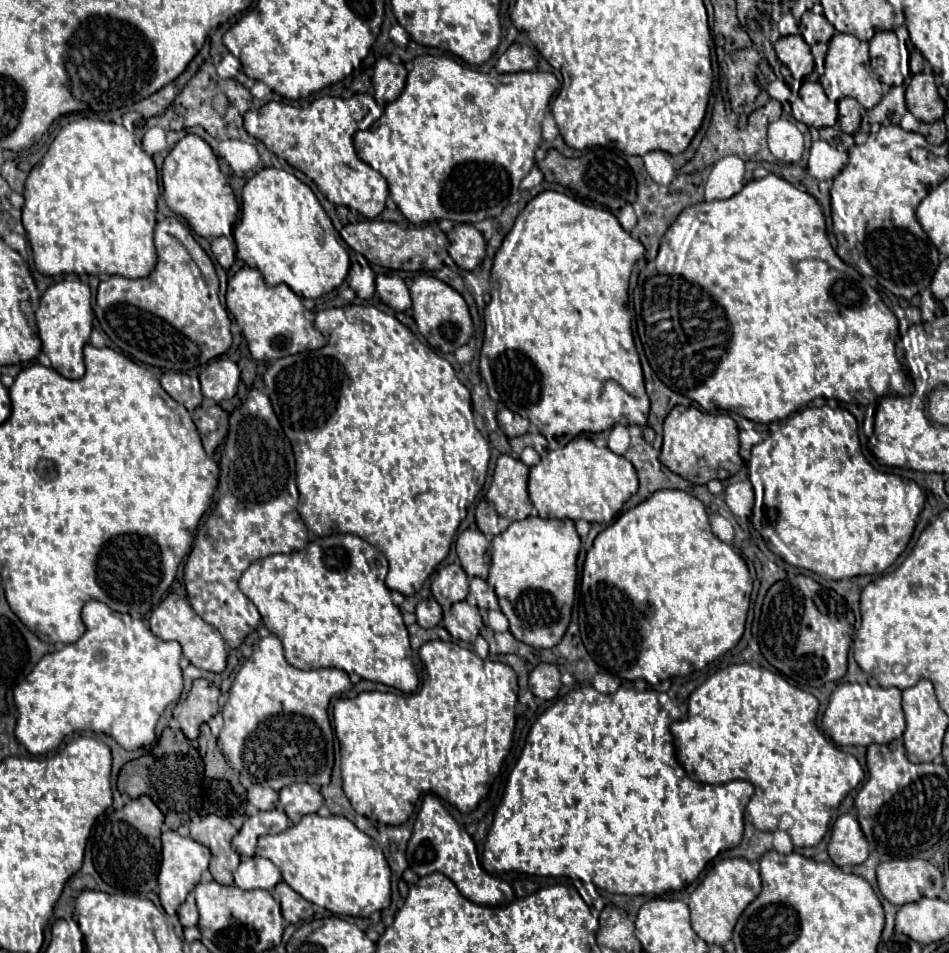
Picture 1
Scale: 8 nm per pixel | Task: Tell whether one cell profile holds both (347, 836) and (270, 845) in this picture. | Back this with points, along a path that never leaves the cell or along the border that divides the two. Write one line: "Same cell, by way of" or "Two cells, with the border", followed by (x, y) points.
Same cell, by way of (333, 824)

